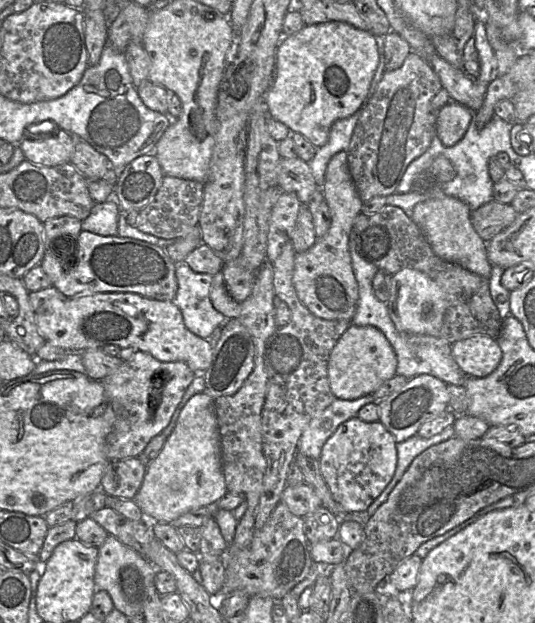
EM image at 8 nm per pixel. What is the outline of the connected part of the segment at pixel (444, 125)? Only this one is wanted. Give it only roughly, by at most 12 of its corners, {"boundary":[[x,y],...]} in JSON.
{"boundary":[[450,100],[437,114],[436,134],[451,147],[466,133],[473,112]]}

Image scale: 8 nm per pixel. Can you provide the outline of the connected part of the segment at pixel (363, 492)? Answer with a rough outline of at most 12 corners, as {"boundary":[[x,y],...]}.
{"boundary":[[379,421],[338,426],[319,457],[346,513],[391,481],[397,450]]}

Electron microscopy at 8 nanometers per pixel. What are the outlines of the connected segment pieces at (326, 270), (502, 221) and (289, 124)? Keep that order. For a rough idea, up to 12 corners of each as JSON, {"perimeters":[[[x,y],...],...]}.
{"perimeters":[[[345,151],[322,193],[331,225],[295,254],[292,282],[315,316],[352,321],[348,245],[363,203]],[[493,199],[472,211],[470,221],[488,242],[517,215]],[[345,22],[283,36],[266,110],[324,146],[381,40]]]}

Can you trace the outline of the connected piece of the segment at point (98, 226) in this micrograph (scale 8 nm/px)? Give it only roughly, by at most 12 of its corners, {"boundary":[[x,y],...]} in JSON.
{"boundary":[[113,197],[95,203],[81,231],[116,236],[121,213]]}

